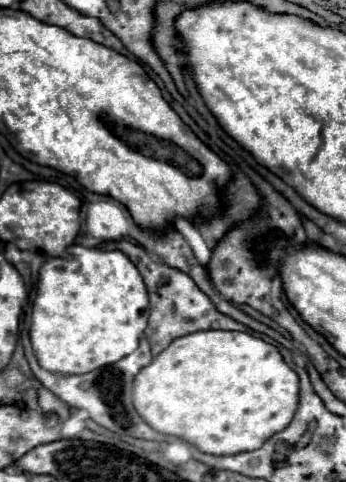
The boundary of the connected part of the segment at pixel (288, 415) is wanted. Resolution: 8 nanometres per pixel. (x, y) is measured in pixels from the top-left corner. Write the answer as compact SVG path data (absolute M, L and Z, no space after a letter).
M196 331L178 337L134 379L134 407L156 431L180 437L210 455L236 455L254 451L274 433L288 427L298 405L298 375L288 367L280 351L240 331Z

